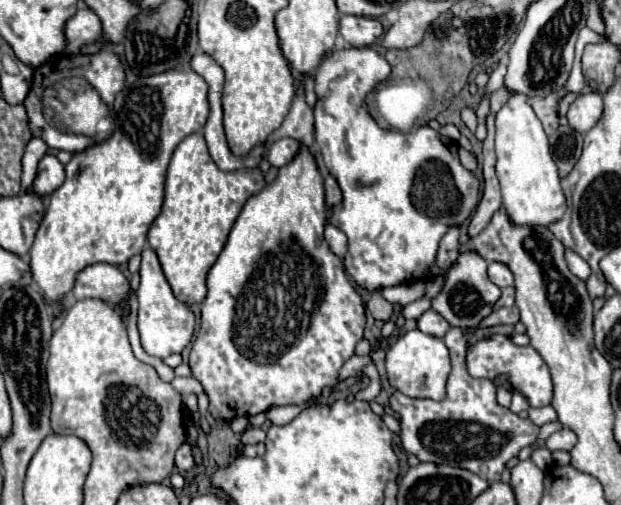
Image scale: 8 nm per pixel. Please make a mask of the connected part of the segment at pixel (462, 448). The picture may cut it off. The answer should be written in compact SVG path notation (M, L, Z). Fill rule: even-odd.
M450 328L444 342L450 350L452 372L448 376L444 400L416 400L394 392L390 396L390 408L400 414L400 440L408 454L414 454L420 462L446 464L454 468L466 468L474 474L482 474L488 482L500 480L500 474L512 458L524 446L532 446L538 436L538 426L532 420L524 420L496 402L496 384L486 378L472 378L466 370L466 344L470 334L460 328Z

